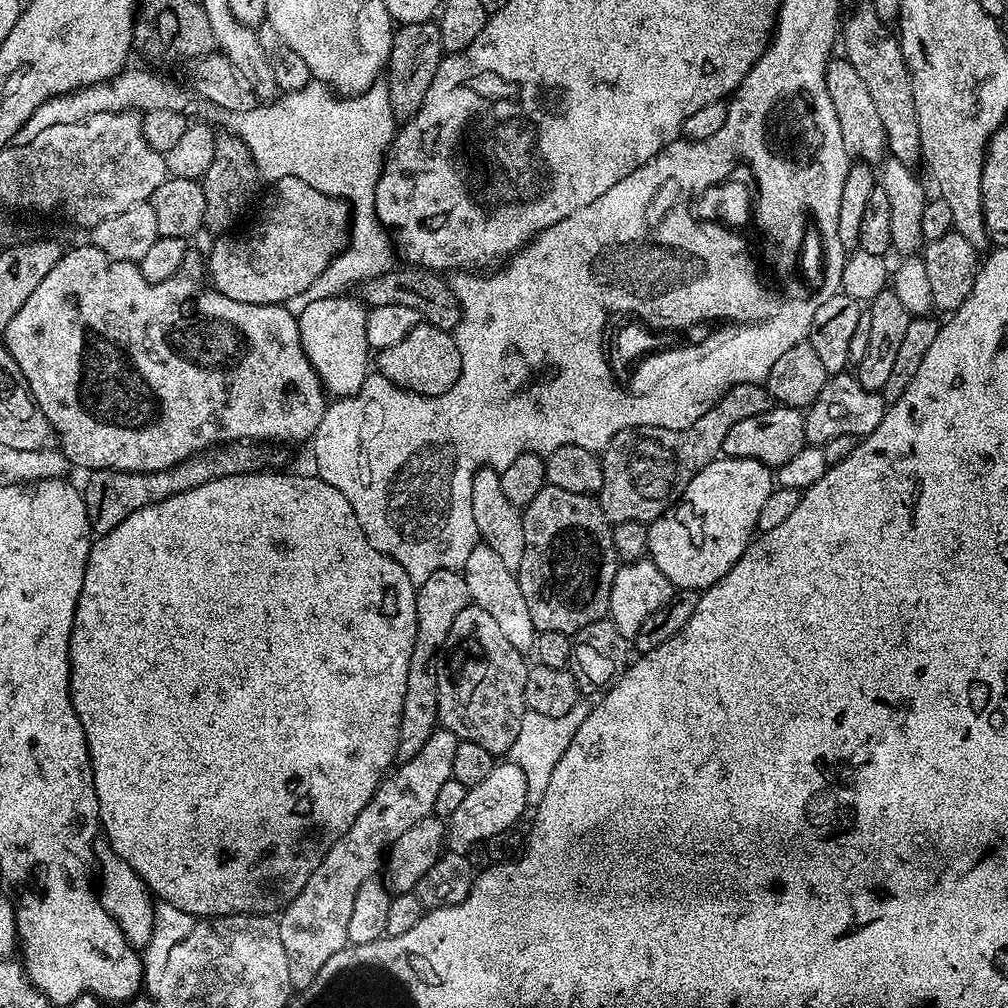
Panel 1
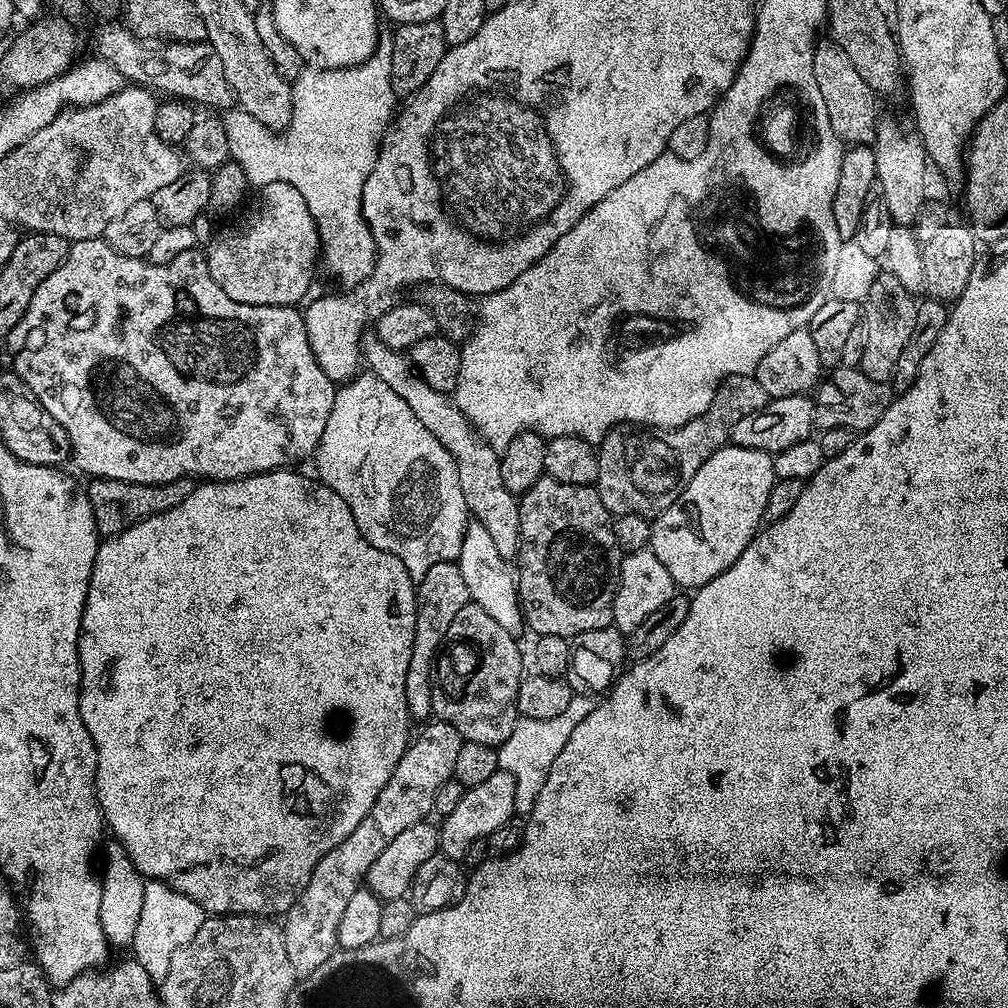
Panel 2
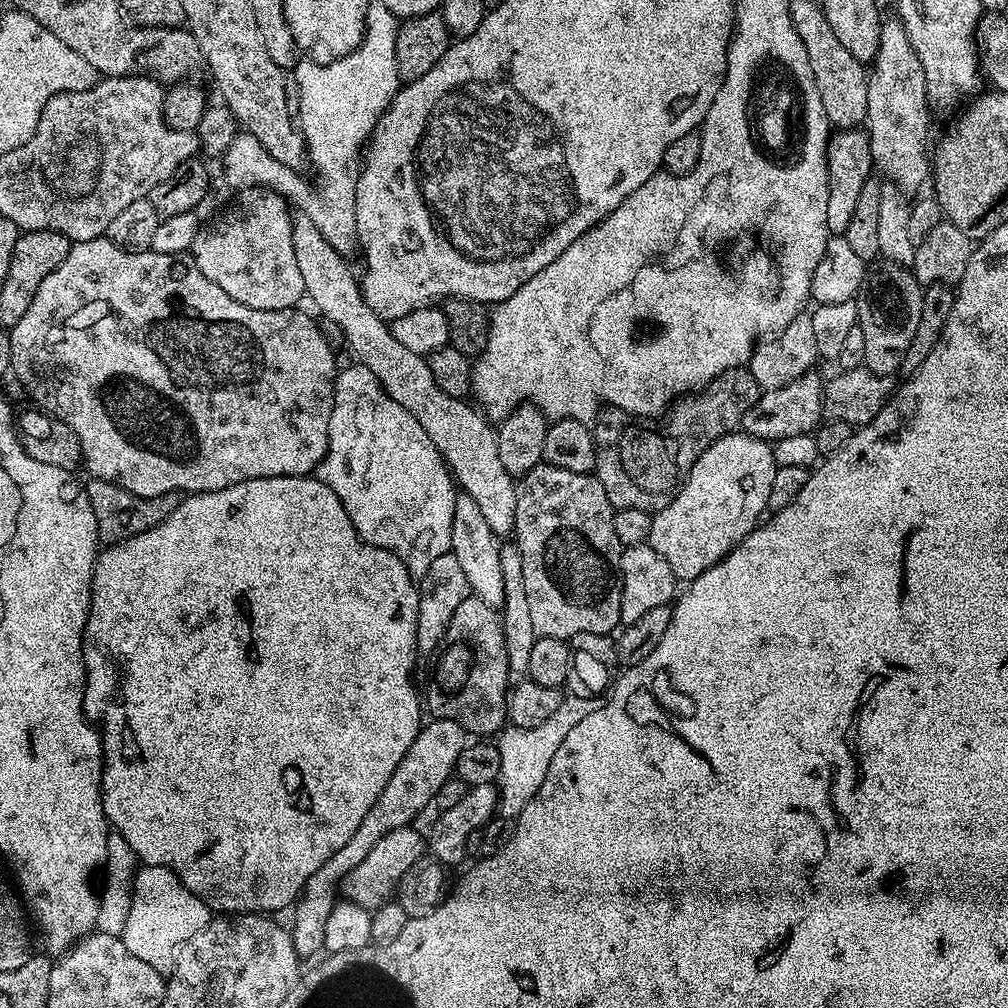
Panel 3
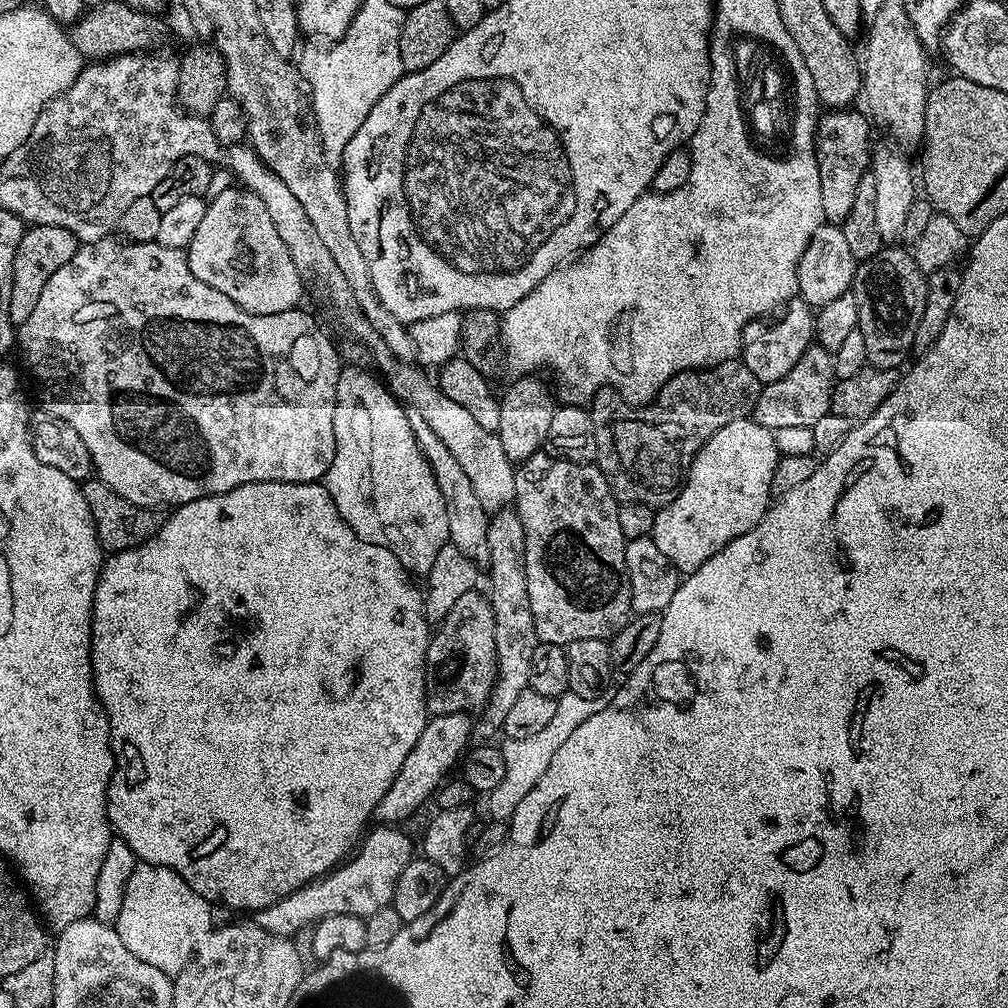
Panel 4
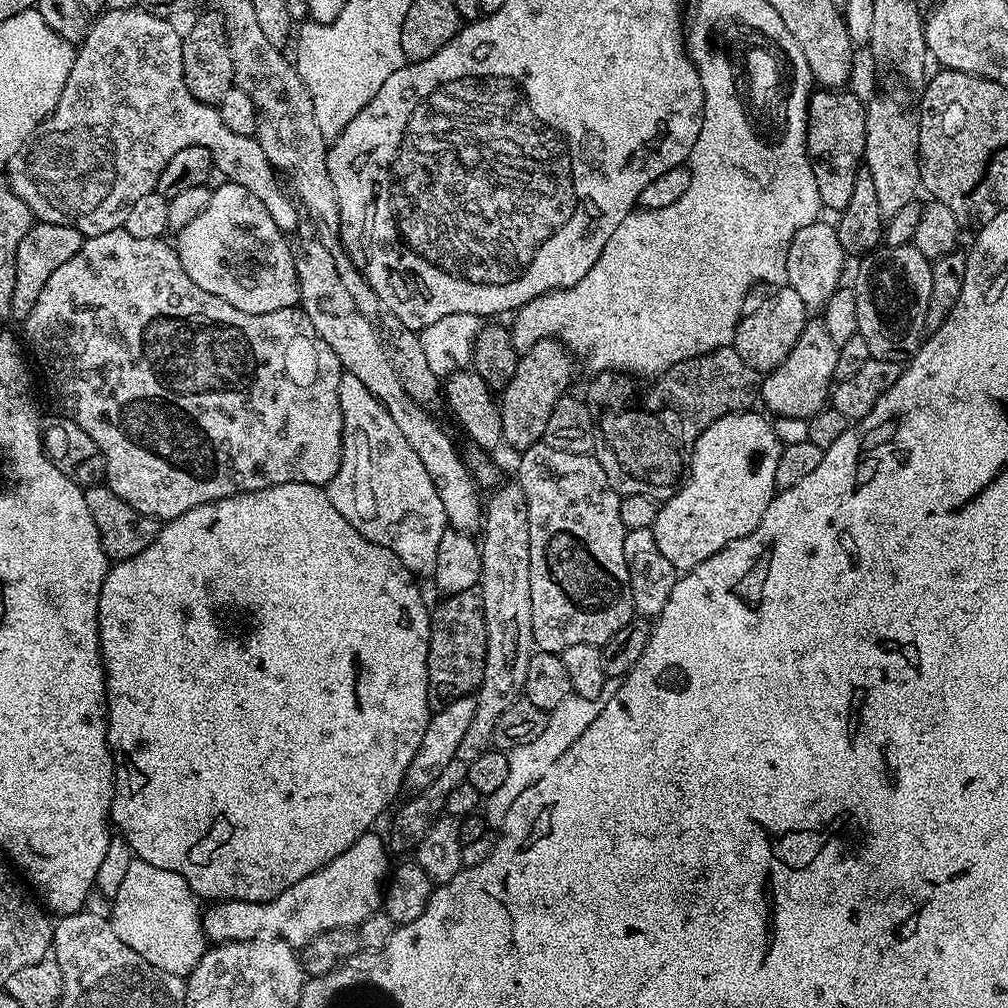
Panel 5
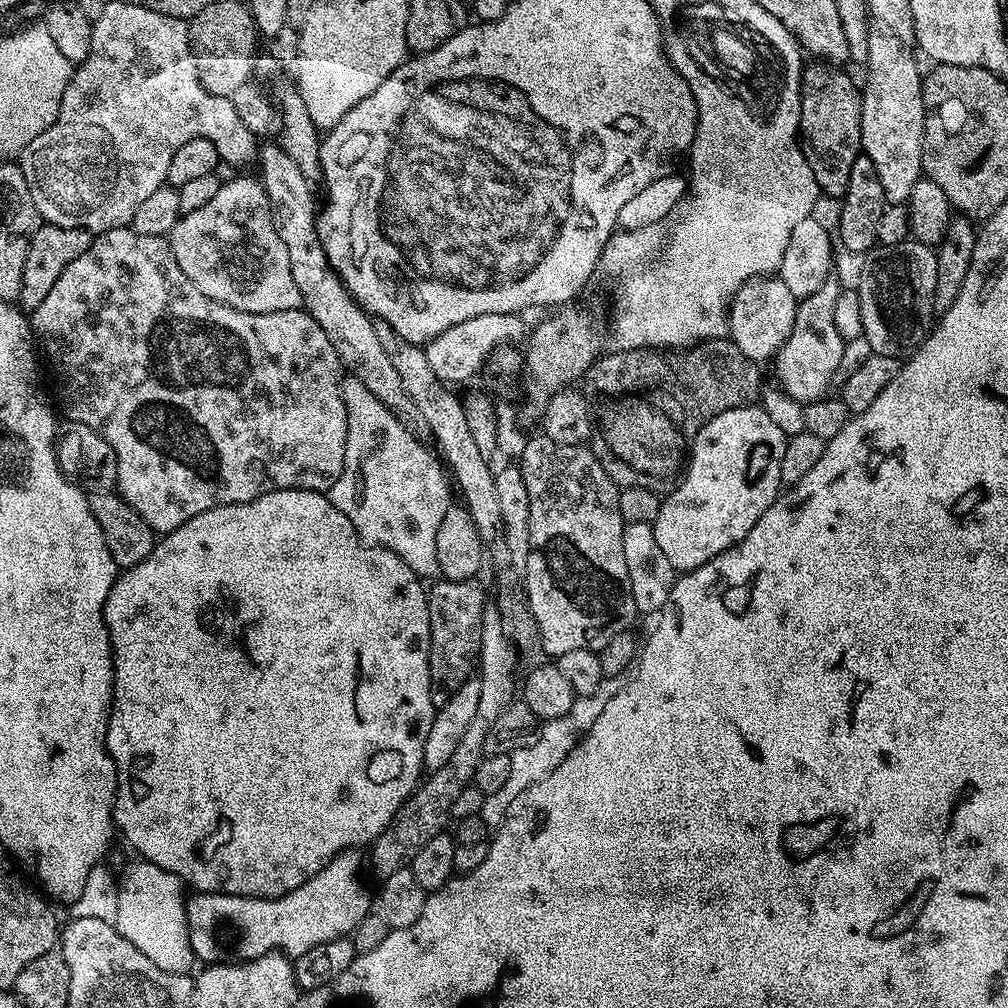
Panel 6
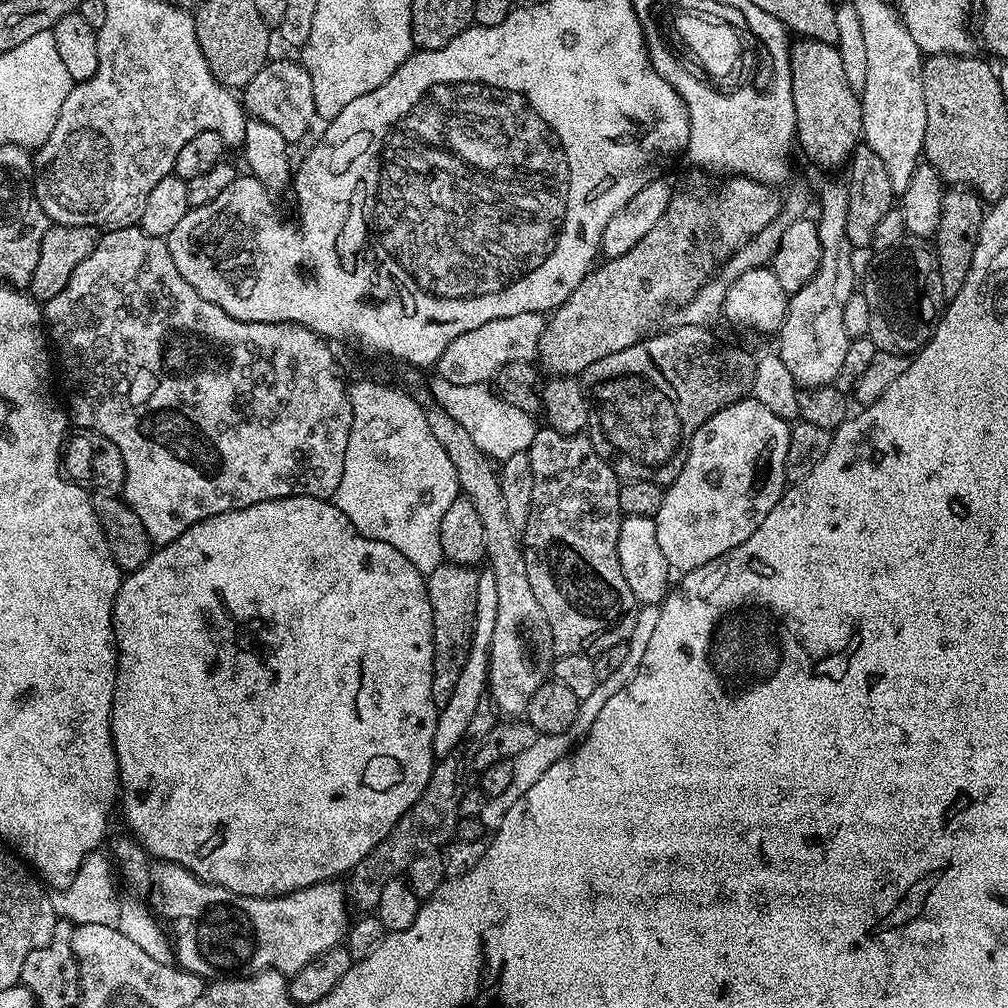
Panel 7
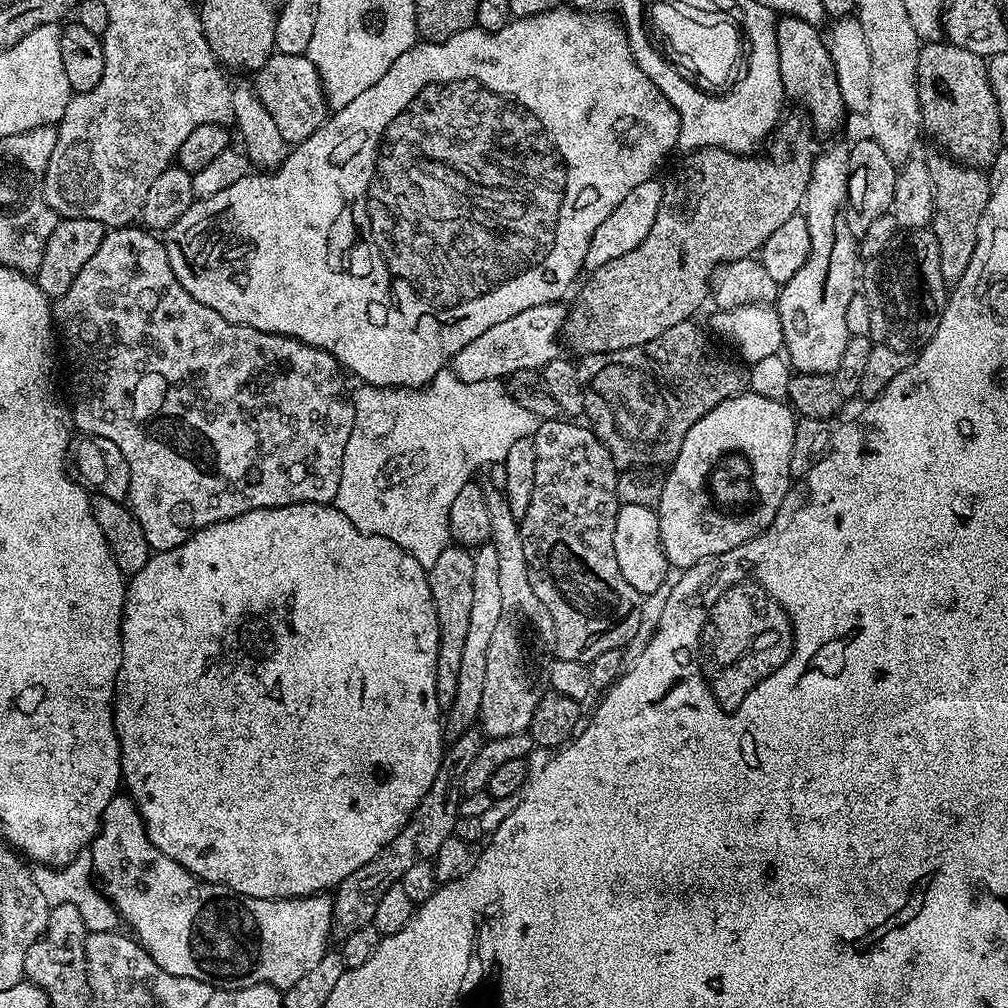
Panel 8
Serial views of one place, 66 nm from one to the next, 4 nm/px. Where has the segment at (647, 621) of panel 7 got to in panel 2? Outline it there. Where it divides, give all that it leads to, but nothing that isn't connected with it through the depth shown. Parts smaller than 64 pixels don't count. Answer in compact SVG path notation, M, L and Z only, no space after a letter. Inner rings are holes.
M588 694L583 695L572 695L566 710L562 710L562 714L558 714L554 718L520 716L514 730L510 730L510 738L506 738L506 742L500 745L498 749L500 771L510 773L516 783L514 813L527 814L532 811L532 807L538 802L538 794L542 794L546 774L550 770L550 766L554 766L554 758L558 758L558 754L562 754L562 746L566 746L566 742L570 739L570 734L574 734L578 722L582 722L582 718L586 718L586 714L590 714L590 710L594 707L593 697Z

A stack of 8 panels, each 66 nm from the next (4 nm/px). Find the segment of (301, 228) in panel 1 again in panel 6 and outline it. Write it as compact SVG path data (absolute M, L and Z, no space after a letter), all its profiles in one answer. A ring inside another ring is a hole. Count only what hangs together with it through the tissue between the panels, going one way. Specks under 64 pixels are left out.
M240 176L237 180L225 179L218 194L214 194L206 206L181 215L179 222L172 227L170 243L178 266L182 266L182 274L186 274L202 294L218 302L254 314L301 307L300 292L290 274L289 255L279 242L278 231L271 220L271 206L259 179L251 180L248 176Z

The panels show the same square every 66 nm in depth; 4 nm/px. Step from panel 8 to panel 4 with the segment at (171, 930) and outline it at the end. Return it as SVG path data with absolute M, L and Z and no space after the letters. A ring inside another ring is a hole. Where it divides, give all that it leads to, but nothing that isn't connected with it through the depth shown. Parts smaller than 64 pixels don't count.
M376 826L359 841L358 847L326 876L294 890L286 898L274 902L274 906L261 908L255 913L255 923L267 932L291 937L299 928L314 926L322 918L332 914L354 914L367 917L374 910L389 907L394 894L394 882L398 874L414 859L412 840L396 826Z

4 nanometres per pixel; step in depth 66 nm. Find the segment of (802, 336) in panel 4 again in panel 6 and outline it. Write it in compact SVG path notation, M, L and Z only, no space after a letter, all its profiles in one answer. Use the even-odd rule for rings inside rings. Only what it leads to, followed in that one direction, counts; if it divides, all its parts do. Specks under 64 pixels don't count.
M753 278L737 290L728 309L728 336L748 360L771 361L794 330L798 298L779 278Z

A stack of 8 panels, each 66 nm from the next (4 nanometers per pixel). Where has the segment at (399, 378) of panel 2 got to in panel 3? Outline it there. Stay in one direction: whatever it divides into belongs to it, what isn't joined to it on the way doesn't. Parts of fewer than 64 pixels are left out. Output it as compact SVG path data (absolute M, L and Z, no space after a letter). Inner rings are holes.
M302 214L292 216L292 241L294 242L294 256L298 258L298 272L302 274L302 288L307 299L309 296L313 306L344 331L344 340L348 343L349 350L356 355L355 359L368 368L370 374L374 374L374 378L378 378L384 392L390 394L394 398L394 402L398 402L398 406L407 410L418 422L418 426L422 426L422 430L426 430L430 442L434 442L434 446L440 452L440 457L448 465L455 483L459 485L465 495L474 498L474 503L482 509L490 530L494 530L494 534L498 538L511 537L514 532L517 481L506 470L506 466L502 466L502 458L498 458L497 429L479 411L476 413L467 404L469 402L467 399L446 394L445 390L442 390L435 381L429 361L425 357L414 354L414 350L406 350L406 346L402 346L402 342L398 342L398 338L394 338L391 327L380 317L379 311L364 301L361 281L352 273L351 266L344 261L347 259L334 250L330 246L330 242L326 242L326 238L322 238L322 234L318 234L318 226L314 226L314 222L310 222L310 218L306 218Z

